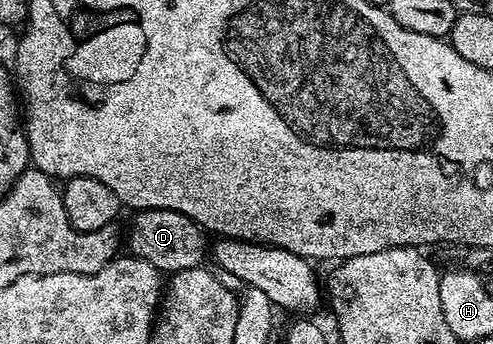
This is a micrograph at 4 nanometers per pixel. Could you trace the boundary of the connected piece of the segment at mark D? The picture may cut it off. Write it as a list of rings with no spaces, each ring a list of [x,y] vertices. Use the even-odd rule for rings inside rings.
[[[141,209],[133,217],[136,218],[128,233],[126,229],[126,249],[131,256],[150,263],[164,275],[199,269],[205,264],[210,253],[210,241],[207,241],[205,229],[194,219],[169,209]]]

